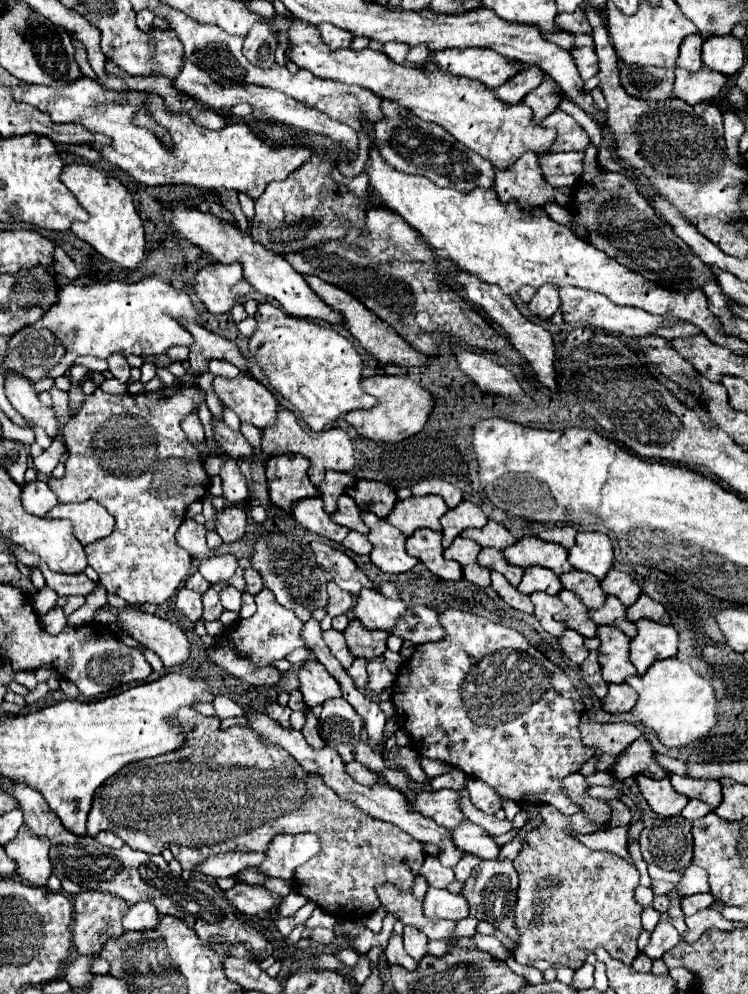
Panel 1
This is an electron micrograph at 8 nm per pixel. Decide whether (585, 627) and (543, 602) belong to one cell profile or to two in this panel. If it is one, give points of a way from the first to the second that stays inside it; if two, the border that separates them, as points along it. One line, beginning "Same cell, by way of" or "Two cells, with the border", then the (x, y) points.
Two cells, with the border (558, 596), (566, 606), (566, 610), (559, 618), (565, 621), (568, 629)

